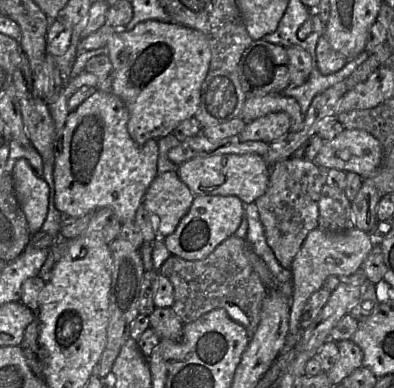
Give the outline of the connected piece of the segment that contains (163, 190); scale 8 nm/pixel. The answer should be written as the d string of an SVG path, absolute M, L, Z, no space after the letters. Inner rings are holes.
M177 171L157 175L149 186L143 204L157 216L157 232L167 237L189 211L195 195L179 178Z

